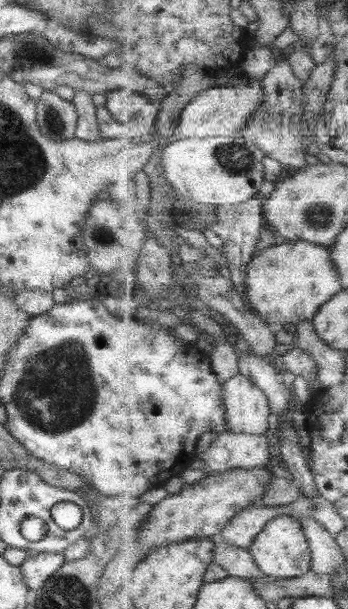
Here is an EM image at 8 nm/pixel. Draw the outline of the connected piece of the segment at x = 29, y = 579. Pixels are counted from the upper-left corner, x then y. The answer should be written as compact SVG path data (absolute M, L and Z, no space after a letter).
M34 553L18 566L22 580L29 590L39 590L41 585L64 563L62 554Z

